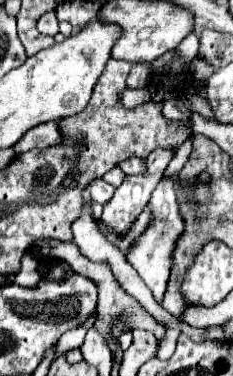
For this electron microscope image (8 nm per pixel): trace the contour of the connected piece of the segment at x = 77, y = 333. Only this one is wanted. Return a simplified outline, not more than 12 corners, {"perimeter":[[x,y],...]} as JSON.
{"perimeter":[[97,310],[65,332],[55,347],[55,358],[80,347],[93,326]]}

